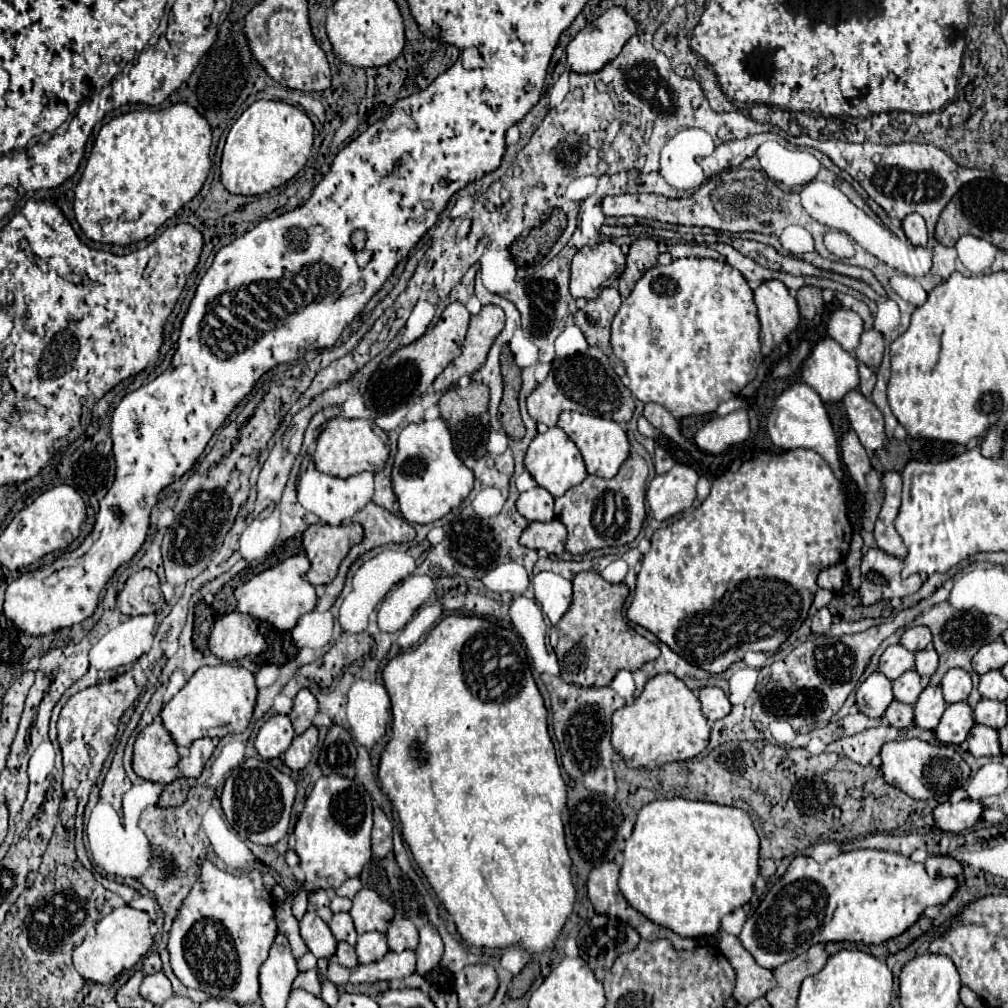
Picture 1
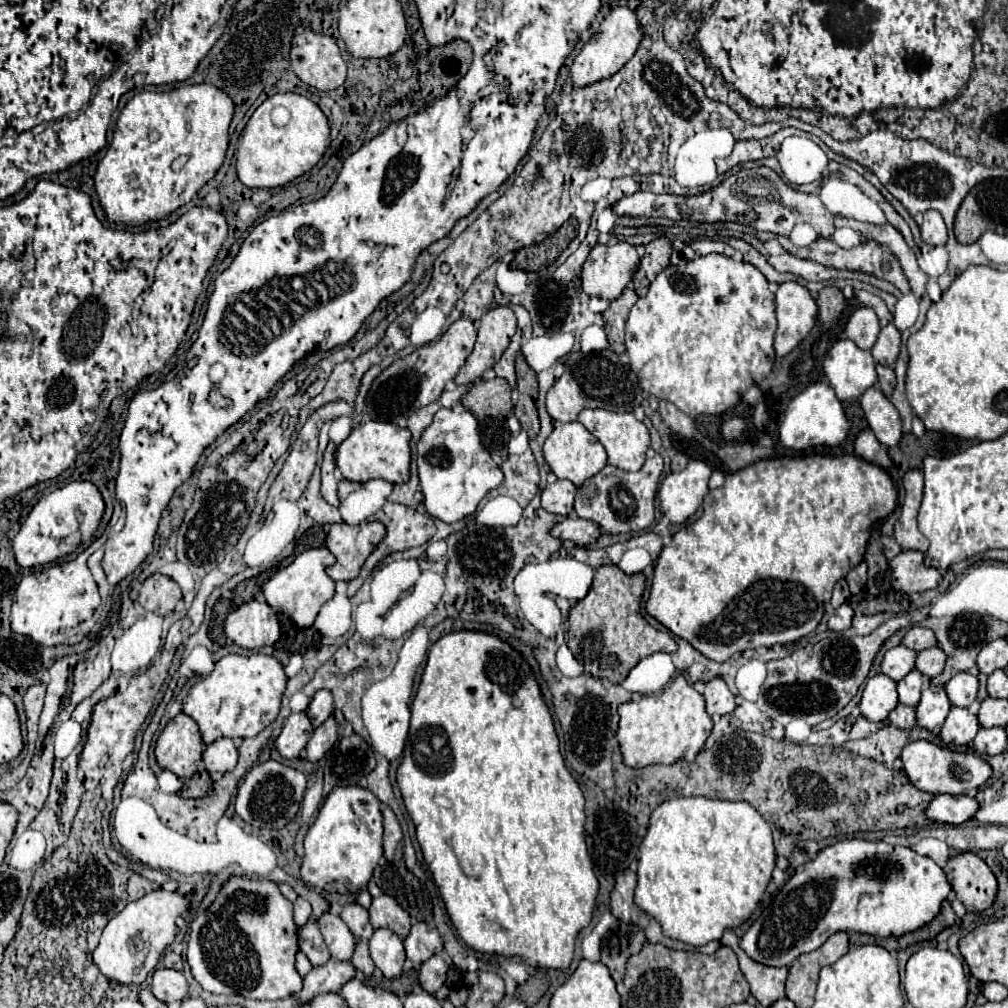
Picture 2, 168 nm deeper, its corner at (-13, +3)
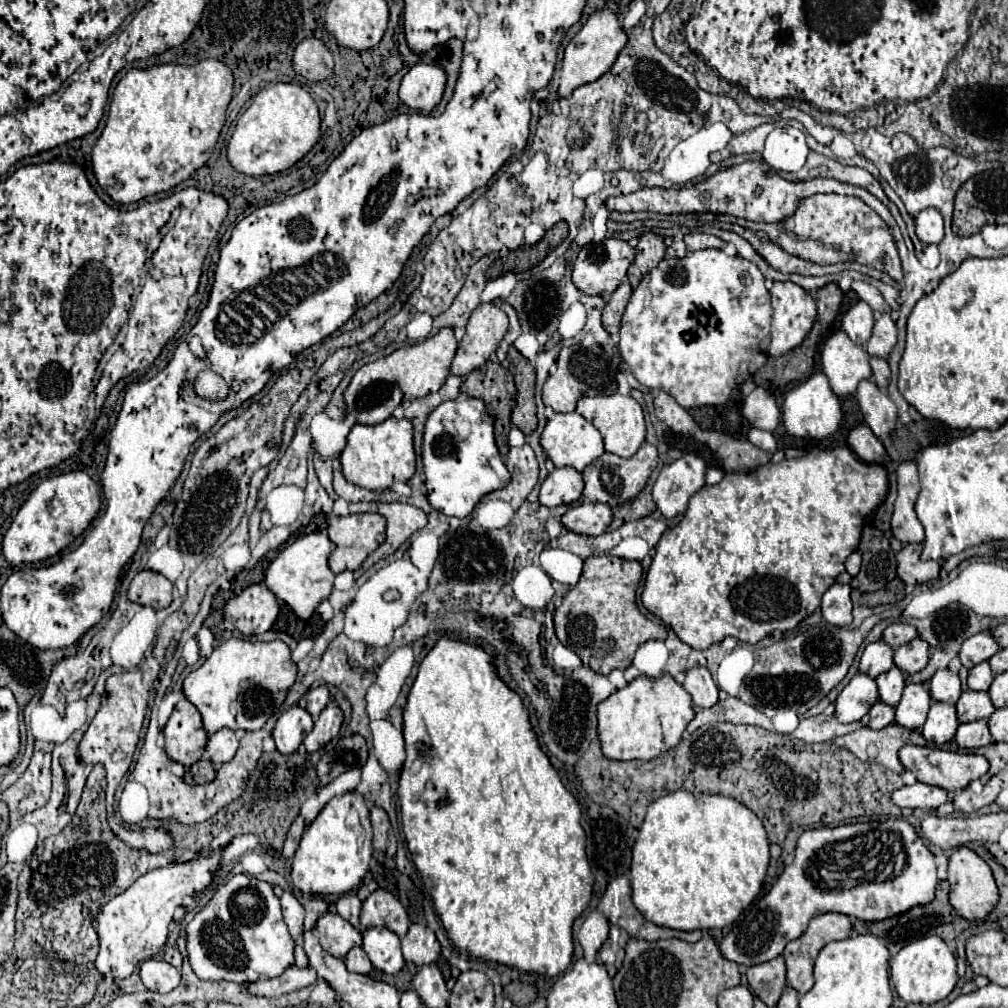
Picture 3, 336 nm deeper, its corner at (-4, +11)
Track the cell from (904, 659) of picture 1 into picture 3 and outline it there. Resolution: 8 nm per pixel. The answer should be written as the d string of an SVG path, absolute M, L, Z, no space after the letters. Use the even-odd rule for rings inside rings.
M872 642L864 648L860 658L860 672L868 674L870 678L876 678L882 672L888 672L894 666L894 650L884 642Z

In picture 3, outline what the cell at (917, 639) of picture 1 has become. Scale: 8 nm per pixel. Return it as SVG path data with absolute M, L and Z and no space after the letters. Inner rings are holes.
M894 622L894 624L890 624L890 626L884 630L882 640L896 650L896 648L900 648L902 644L908 644L910 640L914 640L916 636L918 636L918 630L916 630L912 624Z

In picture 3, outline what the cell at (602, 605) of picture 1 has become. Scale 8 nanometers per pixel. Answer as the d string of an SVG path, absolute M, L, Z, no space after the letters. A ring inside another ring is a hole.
M590 556L584 560L584 570L576 586L570 588L570 592L562 598L562 604L554 612L554 626L558 640L576 652L584 666L592 668L598 674L608 674L614 668L626 670L632 662L632 656L636 648L648 640L666 640L668 630L664 624L656 624L648 620L636 606L636 588L642 578L642 566L638 560L626 560L618 556Z

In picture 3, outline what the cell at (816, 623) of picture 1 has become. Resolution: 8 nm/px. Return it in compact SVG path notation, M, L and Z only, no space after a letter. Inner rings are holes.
M834 584L822 596L822 616L834 626L848 626L852 622L852 600L848 584Z

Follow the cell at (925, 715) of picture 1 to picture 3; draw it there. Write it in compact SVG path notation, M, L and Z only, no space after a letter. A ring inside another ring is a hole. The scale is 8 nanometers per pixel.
M908 684L896 706L896 724L916 730L924 724L930 708L930 692L924 684Z

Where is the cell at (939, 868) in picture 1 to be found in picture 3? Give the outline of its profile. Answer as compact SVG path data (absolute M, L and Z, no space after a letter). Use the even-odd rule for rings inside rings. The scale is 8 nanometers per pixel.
M966 846L954 850L954 854L950 856L948 882L952 886L952 890L950 890L950 904L968 922L986 918L998 904L998 888L996 888L996 882L994 882L990 866L974 850L970 850Z

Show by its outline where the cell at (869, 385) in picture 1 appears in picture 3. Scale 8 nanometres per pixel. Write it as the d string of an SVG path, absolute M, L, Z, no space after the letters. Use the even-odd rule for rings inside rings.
M872 356L870 358L870 366L874 370L874 382L878 384L878 388L882 392L888 390L888 380L890 380L890 368L888 368L888 362L886 358L878 358L878 356Z

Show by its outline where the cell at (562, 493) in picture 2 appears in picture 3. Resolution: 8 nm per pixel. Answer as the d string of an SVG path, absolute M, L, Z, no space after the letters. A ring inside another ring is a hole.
M554 468L546 476L540 488L540 504L554 508L560 504L572 504L580 500L580 492L584 490L582 474L574 468Z

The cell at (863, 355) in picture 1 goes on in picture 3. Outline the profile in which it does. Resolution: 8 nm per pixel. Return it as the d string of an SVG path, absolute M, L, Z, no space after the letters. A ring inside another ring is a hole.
M882 314L874 324L870 340L866 342L868 354L886 358L892 352L894 344L896 344L896 336L898 336L898 332L896 332L894 320L890 318L890 314Z

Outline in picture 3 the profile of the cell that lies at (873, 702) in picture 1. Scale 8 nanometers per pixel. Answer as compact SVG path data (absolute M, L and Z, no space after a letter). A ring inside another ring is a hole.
M856 674L846 686L844 690L838 694L834 706L834 716L838 718L838 722L848 724L848 722L856 722L860 720L864 714L868 714L870 706L878 700L878 686L876 680L866 676L866 674Z

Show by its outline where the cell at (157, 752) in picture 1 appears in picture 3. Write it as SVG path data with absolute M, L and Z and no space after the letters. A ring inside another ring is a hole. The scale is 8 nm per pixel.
M186 698L176 704L170 720L166 722L164 738L166 754L174 762L180 762L182 766L190 768L202 758L208 742L208 732L204 730L198 708Z

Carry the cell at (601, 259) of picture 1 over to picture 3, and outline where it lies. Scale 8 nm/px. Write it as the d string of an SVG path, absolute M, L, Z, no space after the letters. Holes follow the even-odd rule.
M606 238L596 244L582 246L574 262L572 280L576 288L588 296L614 292L632 262L634 248L630 248L628 242Z

